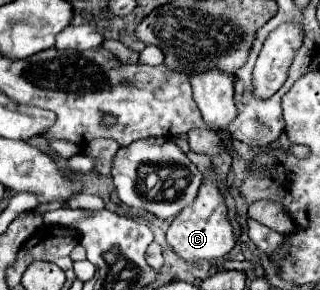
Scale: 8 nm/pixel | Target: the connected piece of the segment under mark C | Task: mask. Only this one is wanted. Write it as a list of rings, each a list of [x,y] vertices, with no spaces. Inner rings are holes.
[[[211,170],[207,174],[203,186],[199,188],[199,194],[197,194],[199,198],[191,206],[181,210],[181,214],[171,222],[171,226],[167,230],[167,244],[173,248],[173,252],[179,258],[183,258],[189,264],[225,258],[231,252],[231,248],[235,246],[233,228],[227,220],[225,194],[219,190],[219,186],[221,186],[221,182],[217,180],[217,174]]]

